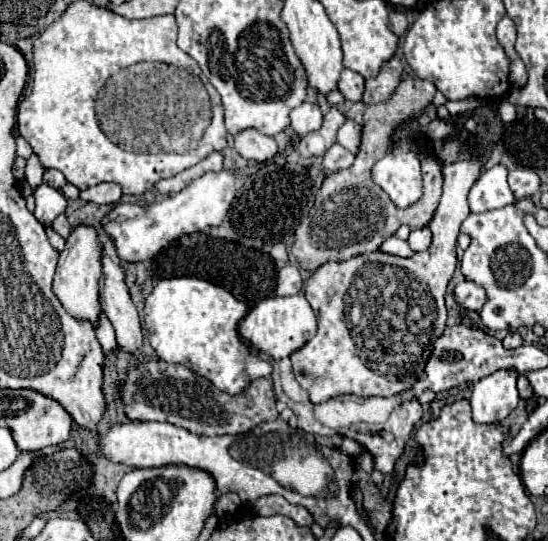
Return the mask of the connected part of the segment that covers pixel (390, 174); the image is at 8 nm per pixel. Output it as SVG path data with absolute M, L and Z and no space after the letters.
M401 140L397 150L373 166L373 180L399 208L407 208L421 198L421 166L413 152L413 140Z

